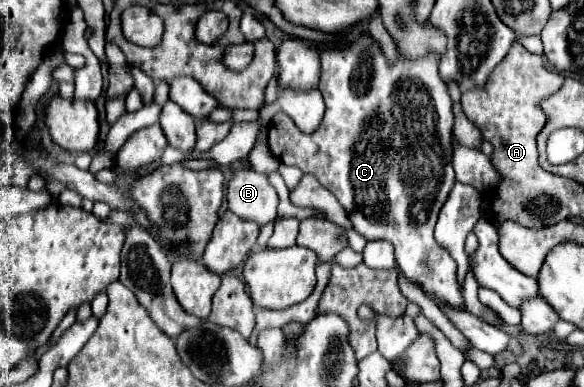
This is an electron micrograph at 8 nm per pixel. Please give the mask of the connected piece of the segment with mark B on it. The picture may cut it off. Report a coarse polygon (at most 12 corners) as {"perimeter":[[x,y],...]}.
{"perimeter":[[235,169],[227,207],[265,225],[277,215],[277,193],[267,175]]}

